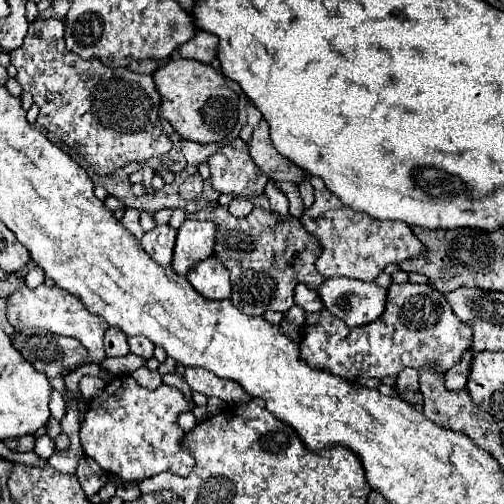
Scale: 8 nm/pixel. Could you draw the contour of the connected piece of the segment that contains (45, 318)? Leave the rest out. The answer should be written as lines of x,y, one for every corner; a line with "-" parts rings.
43,283
37,289
27,289
25,285
19,287
7,299
7,317
9,317
9,323
15,327
16,331
36,327
51,331
51,333
57,333
57,335
79,339
88,352
87,361
83,365
91,363
101,365
103,357
105,357
103,335
105,335
105,331
109,327
107,321
103,321
103,317
87,311
87,307
79,301
79,297
67,293
65,289
59,289
57,285
47,287

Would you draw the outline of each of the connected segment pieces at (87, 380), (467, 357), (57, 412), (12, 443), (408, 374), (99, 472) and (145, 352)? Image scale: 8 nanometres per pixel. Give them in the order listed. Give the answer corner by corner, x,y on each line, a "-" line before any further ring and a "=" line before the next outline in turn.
85,375
85,377
79,381
79,391
81,391
81,395
83,395
87,401
95,399
99,393
103,393
103,389
105,389
105,383
103,383
103,379
99,379
99,377
=
465,351
463,357
461,357
461,361
445,373
445,387
449,391
461,391
461,389
465,389
471,357
473,357
473,351
=
53,389
51,401
49,403
51,415
60,423
66,413
66,405
62,395
=
23,435
23,437
15,437
15,439
5,439
3,443
11,449
11,451
31,451
33,449
33,435
=
407,369
405,373
399,373
397,377
397,389
401,391
417,391
419,389
419,377
415,369
=
83,455
79,459
79,467
77,467
77,479
85,491
87,497
95,495
105,483
107,483
107,477
105,477
105,471
95,463
93,457
87,457
=
129,337
129,347
133,355
139,355
143,359
153,357
153,345
151,341
147,341
147,337

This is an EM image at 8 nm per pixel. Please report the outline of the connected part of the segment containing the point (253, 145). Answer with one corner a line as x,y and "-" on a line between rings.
261,121
251,135
249,141
249,155
255,161
255,165
275,181
293,181
301,183
303,179
303,169
299,169
293,161
283,157
271,143
269,137
269,125
267,121

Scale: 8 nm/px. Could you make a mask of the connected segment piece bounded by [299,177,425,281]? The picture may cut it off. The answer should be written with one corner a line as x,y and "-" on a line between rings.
311,177
315,189
315,201
309,209
301,213
301,223
319,243
319,257
315,261
317,271
329,277
353,277
361,281
375,281
377,275
391,263
403,263
425,255
423,243
413,235
413,231
403,221
377,221
365,213
355,213
345,207
337,197
333,197
323,179

